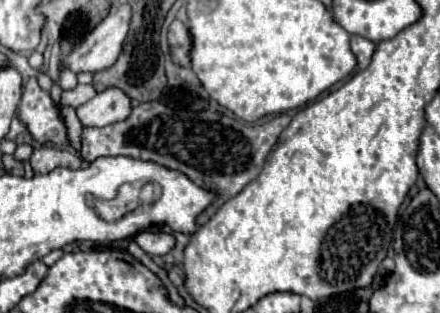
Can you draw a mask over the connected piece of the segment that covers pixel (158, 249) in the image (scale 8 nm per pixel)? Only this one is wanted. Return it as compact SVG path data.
M141 231L135 235L135 241L149 255L165 255L175 247L175 237L161 231Z

